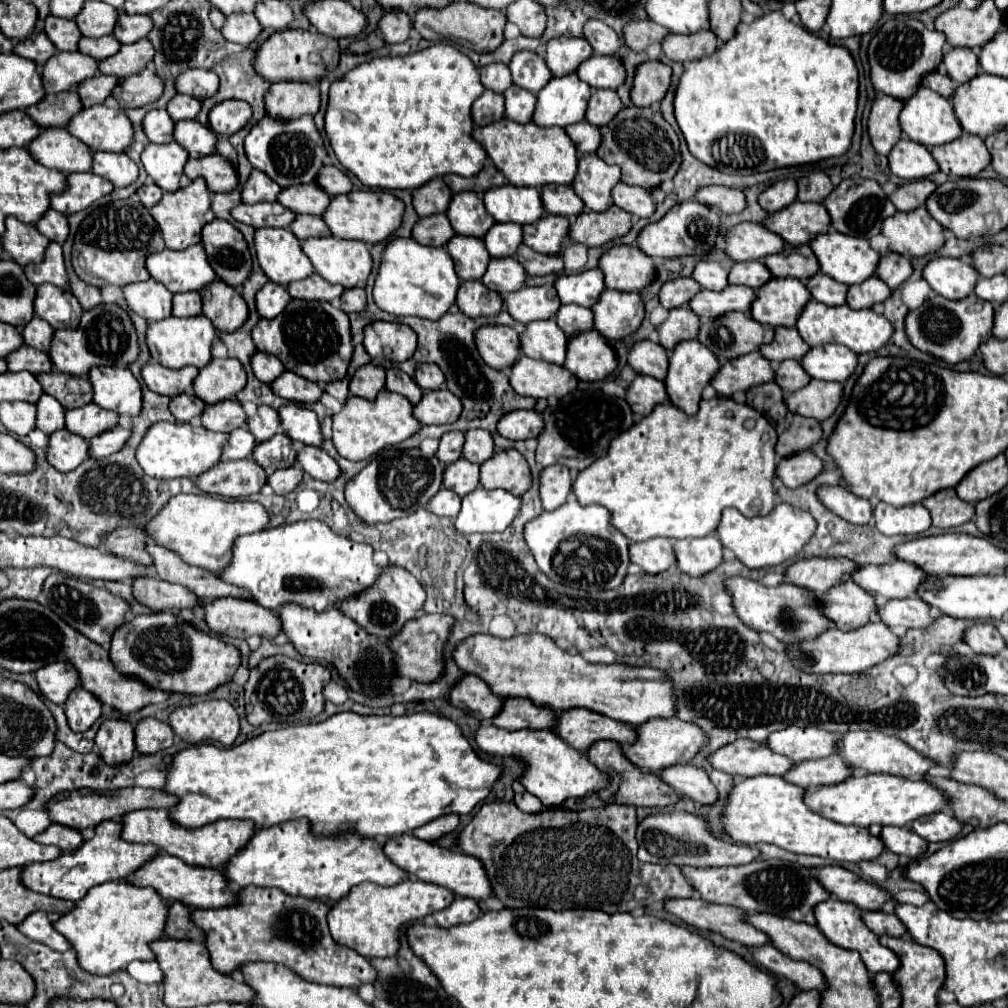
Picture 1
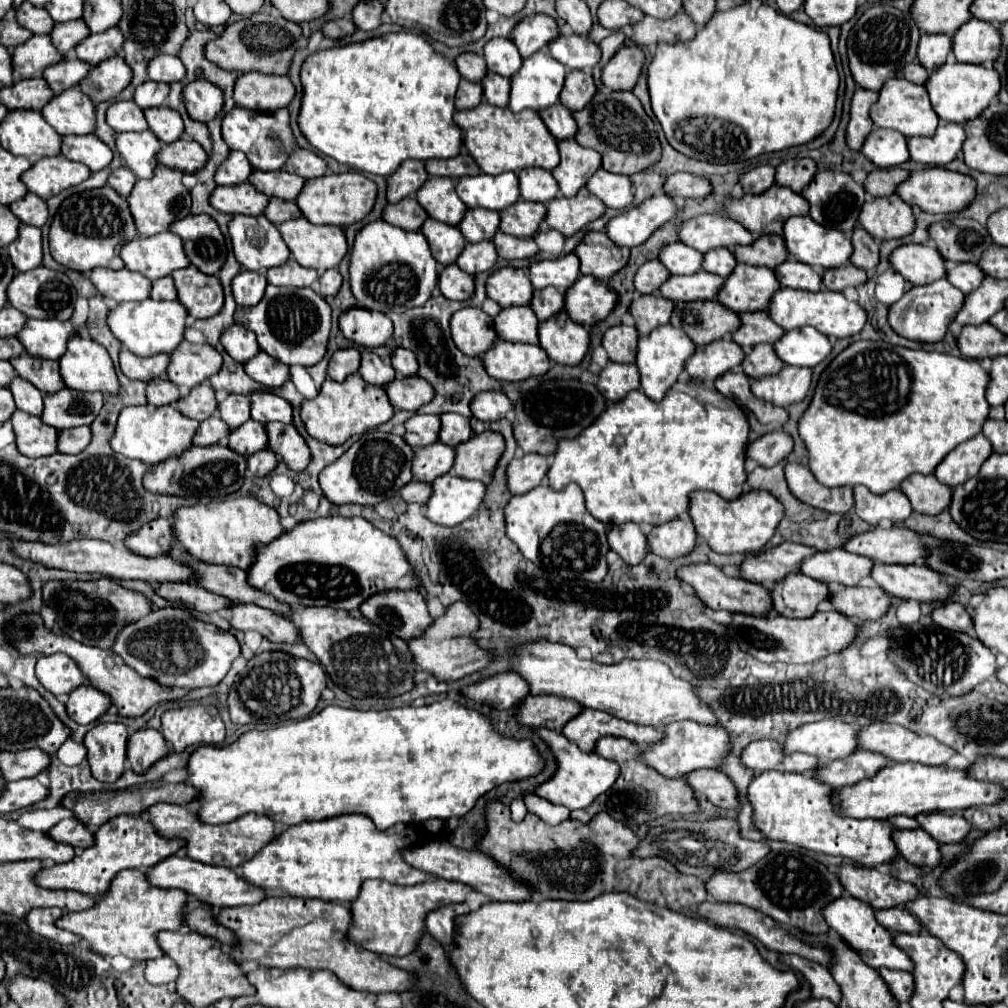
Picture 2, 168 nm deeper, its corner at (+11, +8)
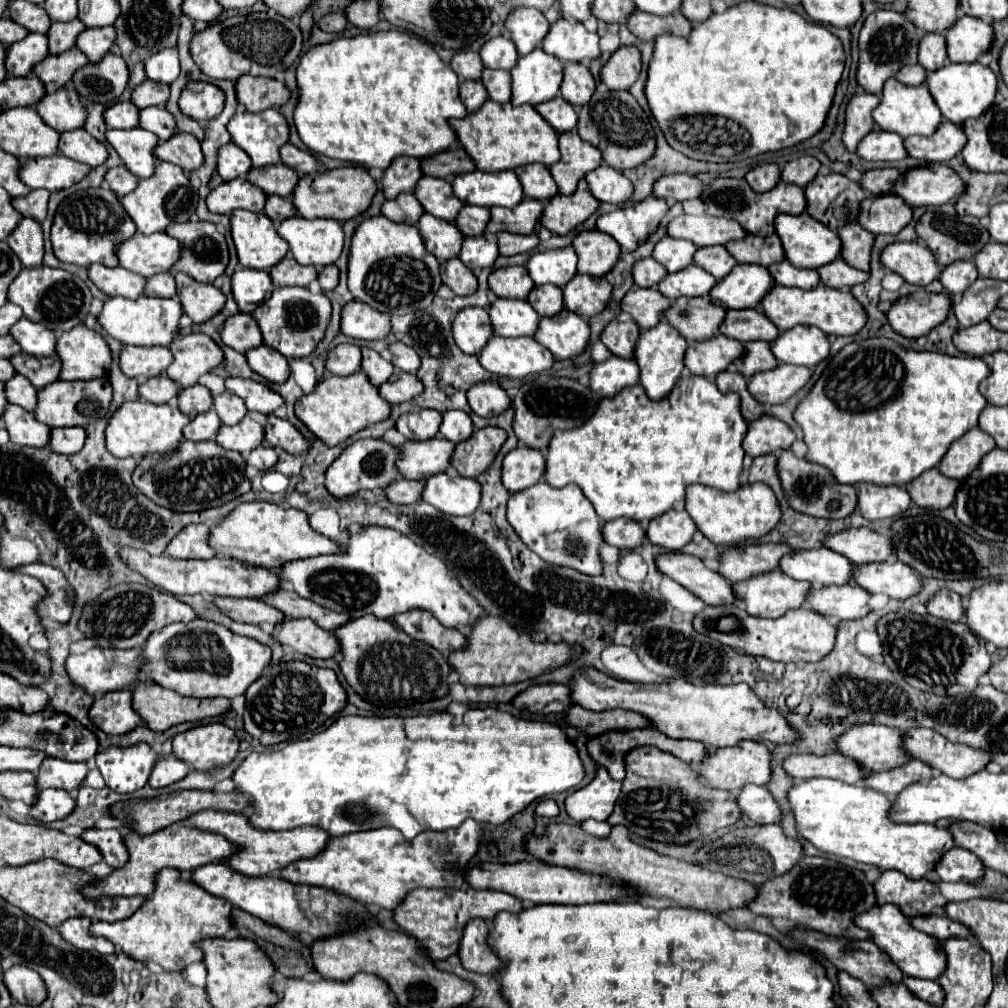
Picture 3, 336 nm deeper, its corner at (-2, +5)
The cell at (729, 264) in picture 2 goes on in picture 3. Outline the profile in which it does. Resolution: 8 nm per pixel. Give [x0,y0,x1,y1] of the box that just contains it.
[694,246,736,280]

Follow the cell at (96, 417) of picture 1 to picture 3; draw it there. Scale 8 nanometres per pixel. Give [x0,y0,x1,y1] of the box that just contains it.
[32,378,112,428]

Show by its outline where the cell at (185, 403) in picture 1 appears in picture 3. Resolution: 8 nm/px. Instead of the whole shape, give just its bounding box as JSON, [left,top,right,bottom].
[138,376,178,404]

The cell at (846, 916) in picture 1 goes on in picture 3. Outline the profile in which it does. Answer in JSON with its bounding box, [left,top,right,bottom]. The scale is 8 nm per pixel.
[856,906,946,980]

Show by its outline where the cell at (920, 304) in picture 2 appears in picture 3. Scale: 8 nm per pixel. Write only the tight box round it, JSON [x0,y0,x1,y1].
[886,290,950,338]

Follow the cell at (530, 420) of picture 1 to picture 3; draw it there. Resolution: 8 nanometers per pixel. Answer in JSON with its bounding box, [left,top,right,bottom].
[466,380,510,418]

